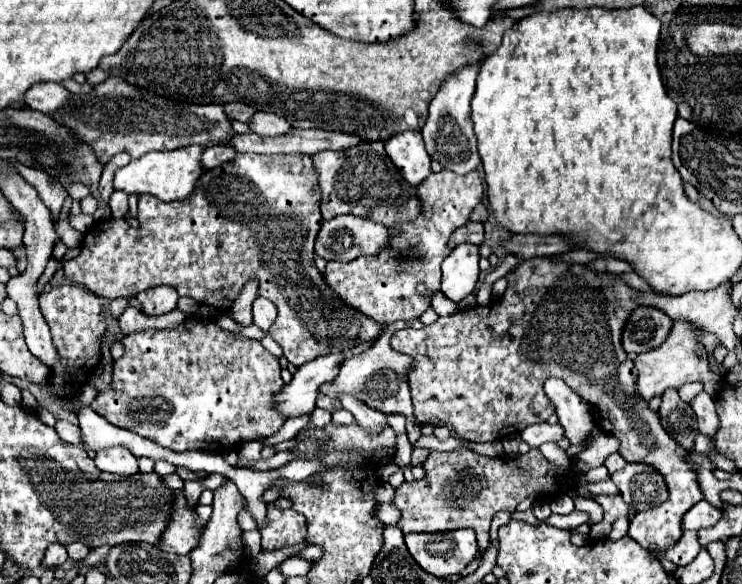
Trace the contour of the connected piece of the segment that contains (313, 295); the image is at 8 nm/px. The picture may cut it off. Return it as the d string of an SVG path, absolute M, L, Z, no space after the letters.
M238 152L232 162L226 162L224 166L206 170L202 174L202 178L196 182L194 194L190 194L188 198L184 198L180 202L160 202L158 198L152 198L150 194L138 196L138 222L140 222L138 229L132 228L126 220L114 220L114 218L104 220L104 222L96 222L86 232L78 258L72 258L72 260L64 262L64 274L70 280L74 280L78 284L84 284L88 290L92 290L94 294L98 294L102 298L108 298L108 300L114 300L114 298L132 298L132 296L136 296L142 290L148 290L148 288L166 284L166 286L176 288L180 296L190 296L196 302L214 306L218 310L228 310L232 306L232 302L236 300L236 296L240 294L240 288L244 286L244 282L254 276L254 278L260 280L260 296L272 300L276 304L276 308L278 308L278 318L276 318L276 322L269 329L268 334L278 342L278 346L284 350L286 360L290 364L294 364L296 368L302 366L302 364L306 364L306 362L310 362L310 360L314 360L316 356L332 354L332 352L344 352L344 350L348 350L352 346L358 346L364 340L370 340L370 338L380 336L384 332L384 328L386 328L382 324L378 326L372 318L366 318L364 314L360 314L358 310L346 306L344 302L338 302L338 296L324 284L322 274L314 266L314 238L316 238L316 234L318 234L318 230L322 226L322 216L320 216L320 188L316 186L316 174L314 174L312 158L310 156L304 156L304 154L264 156L264 154L240 154Z

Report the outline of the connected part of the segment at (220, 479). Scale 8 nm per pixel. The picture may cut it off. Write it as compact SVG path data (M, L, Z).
M210 474L210 476L206 476L206 478L202 480L204 488L208 488L208 490L216 490L216 488L224 486L226 482L228 482L228 478L222 476L222 474Z

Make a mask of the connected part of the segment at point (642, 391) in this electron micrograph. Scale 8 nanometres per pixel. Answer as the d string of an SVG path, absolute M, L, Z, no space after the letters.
M674 322L670 336L666 338L666 342L660 348L654 348L650 352L644 352L640 356L636 356L634 366L638 370L638 378L636 378L636 394L650 402L654 396L660 396L664 390L668 388L680 388L686 382L704 382L704 390L710 396L716 396L722 384L722 378L718 374L712 374L708 368L708 358L706 354L702 358L698 358L694 354L694 348L700 344L698 334L694 330L694 326L690 322Z

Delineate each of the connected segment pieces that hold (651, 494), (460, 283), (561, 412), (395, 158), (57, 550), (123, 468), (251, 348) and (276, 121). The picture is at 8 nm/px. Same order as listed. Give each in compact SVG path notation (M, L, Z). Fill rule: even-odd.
M628 462L610 478L618 486L624 502L628 502L638 512L656 508L668 500L668 486L664 482L664 476L654 466Z
M460 244L442 262L442 294L454 302L474 292L478 282L478 246Z
M548 378L544 382L544 392L554 406L560 424L564 426L566 438L572 444L584 442L588 432L594 428L590 406L560 378Z
M400 132L384 142L386 154L396 164L404 180L412 186L418 186L422 180L426 180L430 170L430 156L424 150L424 142L420 132Z
M52 544L52 546L48 546L48 550L46 550L46 554L44 554L42 566L46 566L46 568L58 568L58 566L64 564L66 560L68 560L66 548L60 546L60 544Z
M114 446L108 450L96 452L96 468L102 472L114 472L114 474L136 474L138 472L138 462L136 456L126 448L126 446Z
M190 316L180 326L172 328L172 330L142 330L142 332L136 332L136 334L128 334L128 336L122 338L122 344L124 344L124 356L114 362L114 380L110 382L110 386L106 390L98 392L98 396L90 404L92 410L96 410L100 416L104 416L114 426L132 430L132 432L136 432L136 434L140 434L144 438L150 438L152 442L156 442L156 444L160 444L164 448L170 448L174 452L206 450L206 452L218 452L220 456L226 456L232 450L240 450L246 442L252 442L256 438L266 440L268 436L276 434L280 430L280 426L284 424L284 420L286 420L284 414L280 414L280 410L274 406L274 400L276 400L276 396L280 394L280 390L284 386L279 359L270 354L268 350L264 350L258 340L252 340L252 338L246 338L242 334L234 334L230 330L220 328L214 318Z
M256 112L252 122L250 122L250 130L260 134L260 136L282 136L288 134L292 130L292 124L272 112Z

